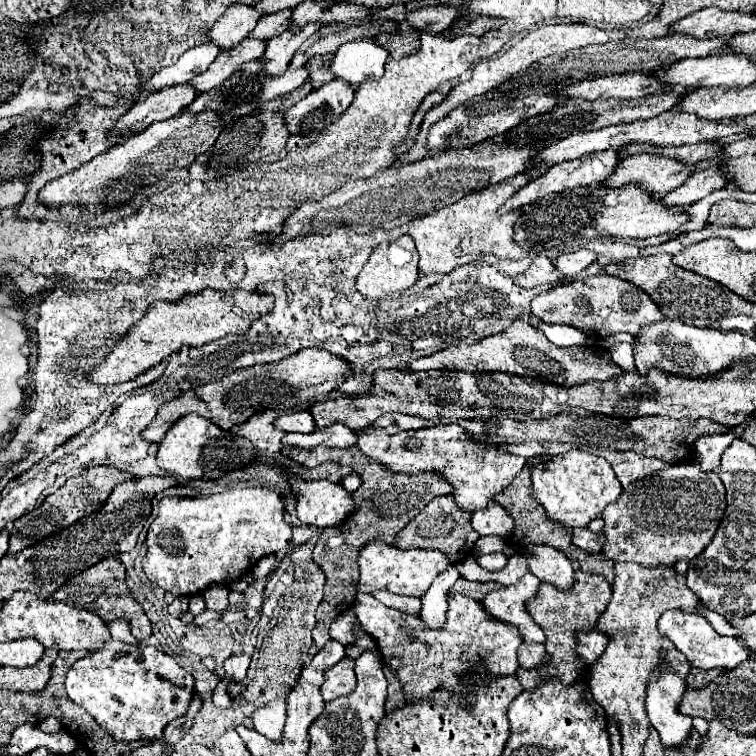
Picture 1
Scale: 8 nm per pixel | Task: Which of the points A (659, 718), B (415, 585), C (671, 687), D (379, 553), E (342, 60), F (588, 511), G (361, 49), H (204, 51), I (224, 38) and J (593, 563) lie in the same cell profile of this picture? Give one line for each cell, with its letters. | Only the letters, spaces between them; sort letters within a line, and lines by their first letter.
A C
B D
E G
F
H
I
J

